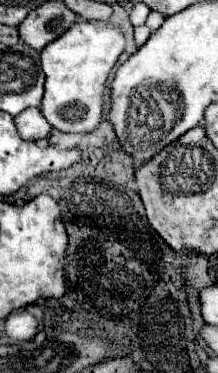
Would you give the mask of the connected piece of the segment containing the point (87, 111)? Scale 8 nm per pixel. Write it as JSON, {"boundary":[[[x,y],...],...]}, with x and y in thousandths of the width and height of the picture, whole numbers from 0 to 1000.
{"boundary":[[[349,56],[303,94],[193,131],[193,190],[211,196],[193,303],[248,346],[404,357],[450,340],[477,298],[477,228],[569,126],[578,105],[560,78],[505,56]]]}

